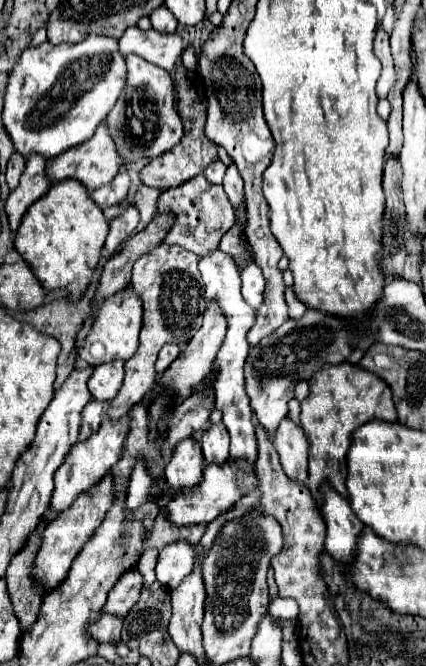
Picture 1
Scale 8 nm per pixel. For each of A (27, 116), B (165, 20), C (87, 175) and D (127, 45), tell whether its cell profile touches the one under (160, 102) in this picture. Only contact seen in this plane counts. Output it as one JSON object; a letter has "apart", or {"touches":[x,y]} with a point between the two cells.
{"A":{"touches":[121,91]},"B":"apart","C":{"touches":[114,143]},"D":{"touches":[149,61]}}

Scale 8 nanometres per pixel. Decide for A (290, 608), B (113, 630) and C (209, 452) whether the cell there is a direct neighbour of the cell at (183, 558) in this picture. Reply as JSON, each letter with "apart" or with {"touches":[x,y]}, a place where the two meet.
{"A":"apart","B":"apart","C":"apart"}

